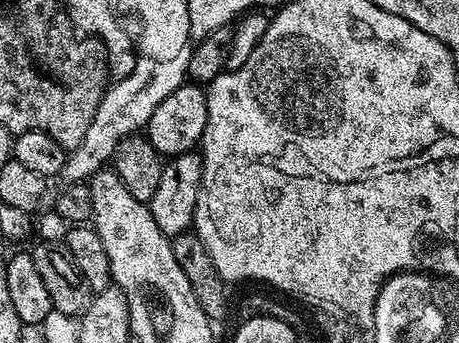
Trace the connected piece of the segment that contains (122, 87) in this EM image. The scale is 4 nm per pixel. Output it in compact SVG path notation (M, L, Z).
M174 52L170 58L142 58L134 63L128 76L117 79L107 85L106 94L100 100L100 108L96 108L96 116L92 116L92 124L88 124L88 132L76 149L69 151L60 178L63 183L86 182L94 177L97 170L103 169L113 159L114 150L129 134L145 131L148 120L152 120L152 112L176 88L180 88L188 78L188 58L182 52Z

